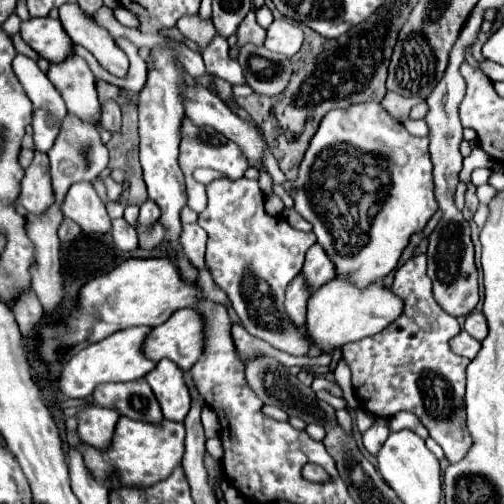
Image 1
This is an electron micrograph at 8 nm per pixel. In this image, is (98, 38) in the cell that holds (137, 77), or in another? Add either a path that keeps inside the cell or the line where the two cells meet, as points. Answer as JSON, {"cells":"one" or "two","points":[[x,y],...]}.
{"cells":"two","points":[[112,78],[126,78],[130,68],[127,55],[117,46],[115,39]]}

